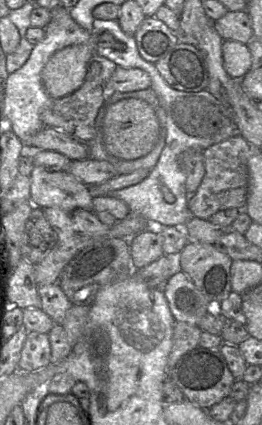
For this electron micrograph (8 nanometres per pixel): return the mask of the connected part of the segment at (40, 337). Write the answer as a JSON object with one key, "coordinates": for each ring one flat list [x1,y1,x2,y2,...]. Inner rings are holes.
{"coordinates":[[28,332,23,344,18,370,33,372,50,364,50,342,48,334]]}

